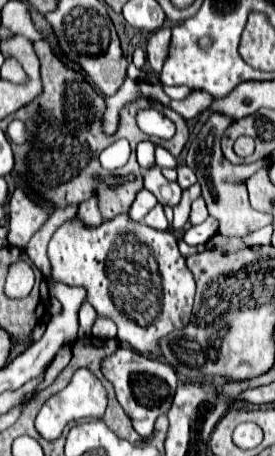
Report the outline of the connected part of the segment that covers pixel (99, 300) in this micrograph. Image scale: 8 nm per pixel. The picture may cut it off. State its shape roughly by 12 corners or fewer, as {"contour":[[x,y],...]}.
{"contour":[[121,213],[53,233],[51,279],[159,355],[195,281],[171,231]]}

